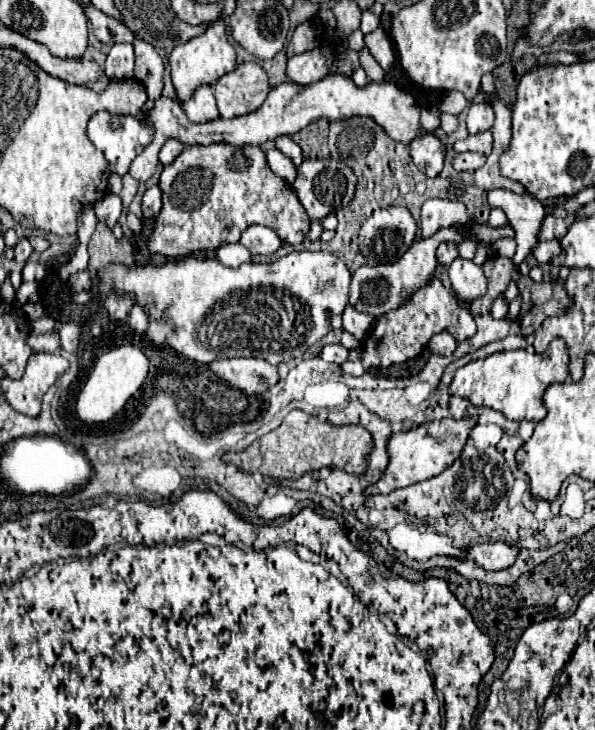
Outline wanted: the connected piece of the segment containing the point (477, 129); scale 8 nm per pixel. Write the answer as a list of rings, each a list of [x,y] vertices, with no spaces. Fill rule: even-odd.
[[[484,102],[484,104],[476,104],[468,110],[468,132],[470,134],[480,134],[484,130],[490,128],[494,120],[494,114],[492,114],[492,108]]]

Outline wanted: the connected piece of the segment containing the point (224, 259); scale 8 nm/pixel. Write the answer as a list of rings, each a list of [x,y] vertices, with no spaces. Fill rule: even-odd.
[[[240,242],[218,246],[216,256],[224,266],[230,266],[230,268],[238,268],[244,262],[252,262],[252,254]]]

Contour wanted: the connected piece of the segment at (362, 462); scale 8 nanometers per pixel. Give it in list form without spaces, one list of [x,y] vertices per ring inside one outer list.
[[[292,410],[284,422],[270,434],[254,440],[246,450],[230,454],[230,462],[244,472],[260,472],[274,480],[300,478],[321,468],[338,468],[350,474],[366,470],[366,456],[370,454],[370,432],[362,426],[332,426],[320,422],[302,410]]]

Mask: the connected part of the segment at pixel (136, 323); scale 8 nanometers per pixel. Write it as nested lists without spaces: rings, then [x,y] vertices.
[[[134,304],[134,306],[128,310],[128,320],[126,320],[126,324],[128,324],[132,330],[144,334],[146,328],[148,328],[148,316],[146,316],[146,312],[144,312],[138,304]]]

